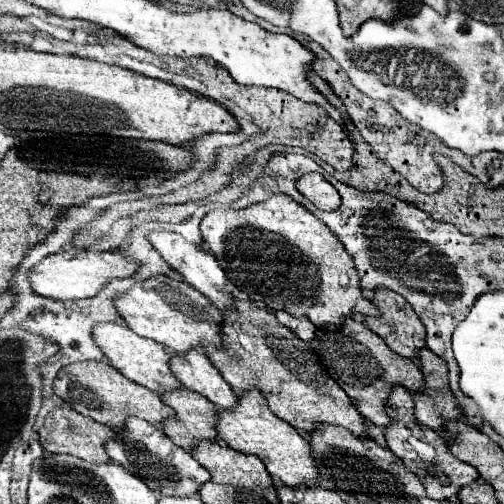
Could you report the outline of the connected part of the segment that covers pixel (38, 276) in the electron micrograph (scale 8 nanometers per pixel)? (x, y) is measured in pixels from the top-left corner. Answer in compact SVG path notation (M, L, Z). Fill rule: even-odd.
M70 250L44 258L34 270L30 270L30 282L36 294L54 300L78 300L96 296L108 282L118 278L132 278L138 272L138 260L126 258L118 252L92 252L92 250Z

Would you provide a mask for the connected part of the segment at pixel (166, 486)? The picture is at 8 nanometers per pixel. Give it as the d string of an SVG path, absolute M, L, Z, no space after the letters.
M128 418L126 428L106 444L106 452L116 464L144 480L144 484L148 484L162 496L196 496L200 486L210 480L210 472L200 466L190 452L178 448L160 428L140 418Z

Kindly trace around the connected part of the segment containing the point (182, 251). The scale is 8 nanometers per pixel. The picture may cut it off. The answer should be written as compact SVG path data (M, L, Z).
M156 230L156 232L148 234L148 240L162 254L162 258L184 278L186 284L194 286L198 292L202 292L204 296L208 296L216 306L220 306L220 310L232 308L232 298L234 298L234 294L232 294L232 282L226 278L226 272L222 270L222 266L216 262L216 258L208 250L196 248L190 242L186 242L180 234L166 232L166 230Z

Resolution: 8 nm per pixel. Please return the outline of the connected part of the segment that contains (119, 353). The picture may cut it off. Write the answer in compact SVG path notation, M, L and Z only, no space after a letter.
M114 322L96 326L94 328L94 340L102 348L102 352L108 356L110 364L116 370L120 370L128 380L142 384L144 388L150 388L156 394L166 394L166 392L182 388L180 380L170 370L172 354L162 344L156 344L154 340L142 338L142 336L134 334L130 328L126 328L122 324L114 324Z

